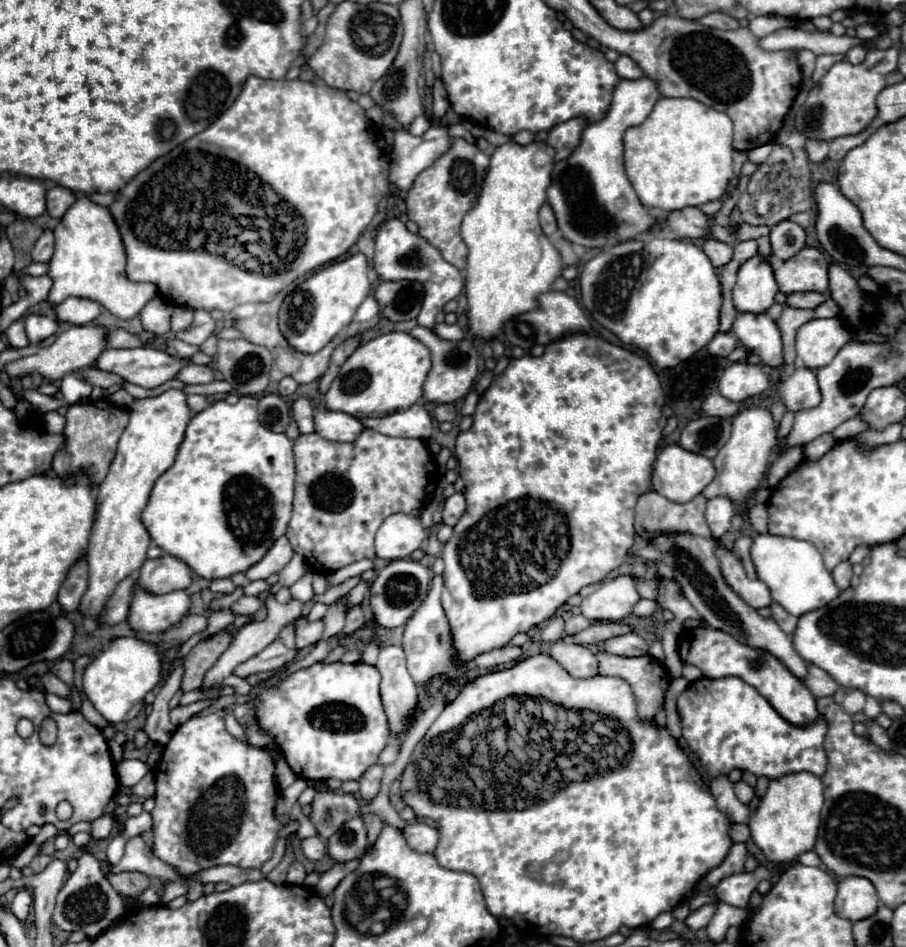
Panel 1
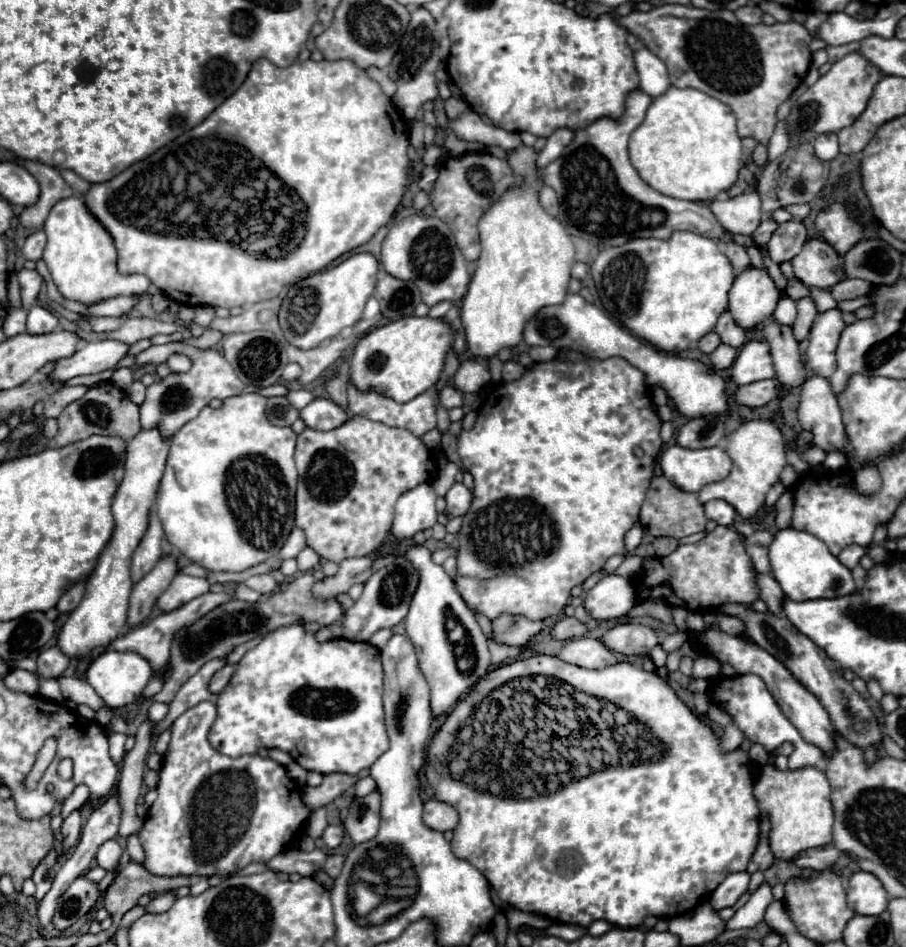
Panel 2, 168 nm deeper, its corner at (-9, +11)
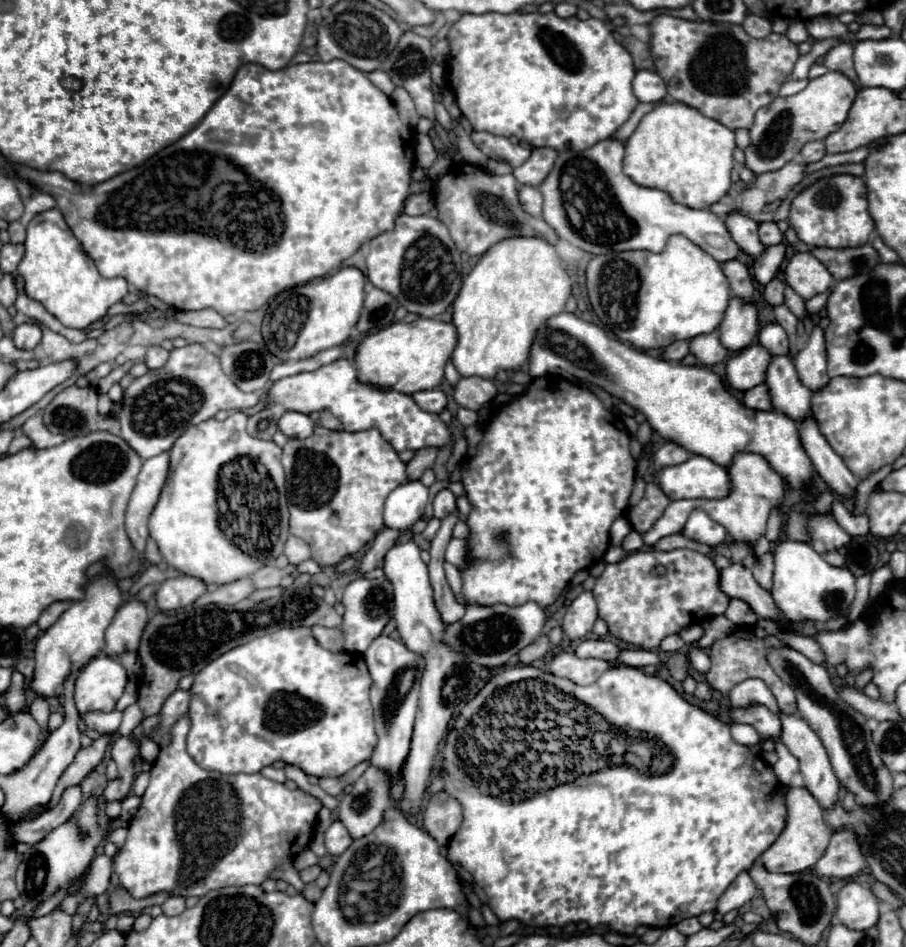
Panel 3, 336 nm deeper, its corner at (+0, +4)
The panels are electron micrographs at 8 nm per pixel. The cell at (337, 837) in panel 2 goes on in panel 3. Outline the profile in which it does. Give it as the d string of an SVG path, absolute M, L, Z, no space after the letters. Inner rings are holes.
M340 820L332 822L332 826L324 834L324 844L326 844L326 850L330 856L340 856L352 844L350 834L346 832L346 828L342 826Z

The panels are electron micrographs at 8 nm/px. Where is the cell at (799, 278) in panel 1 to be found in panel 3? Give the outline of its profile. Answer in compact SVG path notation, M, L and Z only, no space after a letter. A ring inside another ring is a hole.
M812 252L794 254L784 272L786 284L792 286L804 300L810 300L820 292L828 292L834 286L834 278Z

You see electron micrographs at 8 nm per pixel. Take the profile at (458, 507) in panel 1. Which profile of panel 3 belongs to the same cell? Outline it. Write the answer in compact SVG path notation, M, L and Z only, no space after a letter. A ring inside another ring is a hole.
M444 488L434 498L434 518L442 520L452 512L456 512L456 496Z

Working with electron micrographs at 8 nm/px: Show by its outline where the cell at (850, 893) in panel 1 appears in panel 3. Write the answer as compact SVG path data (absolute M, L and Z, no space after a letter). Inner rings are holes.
M848 882L836 896L836 916L854 930L866 930L878 922L878 898L868 886Z

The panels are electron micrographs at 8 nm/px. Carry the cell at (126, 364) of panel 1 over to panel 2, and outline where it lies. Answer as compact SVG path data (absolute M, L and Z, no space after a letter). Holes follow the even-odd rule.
M109 339L97 343L81 343L71 357L65 357L63 361L55 363L53 371L47 375L47 381L65 383L77 375L89 375L89 373L113 369L115 363L119 363L125 357L127 349L129 345Z

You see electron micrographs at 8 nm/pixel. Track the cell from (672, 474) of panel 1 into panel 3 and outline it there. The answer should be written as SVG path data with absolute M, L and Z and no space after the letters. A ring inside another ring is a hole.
M690 456L684 464L664 466L658 472L662 492L670 500L682 498L722 498L730 490L730 478L724 466L704 456Z

